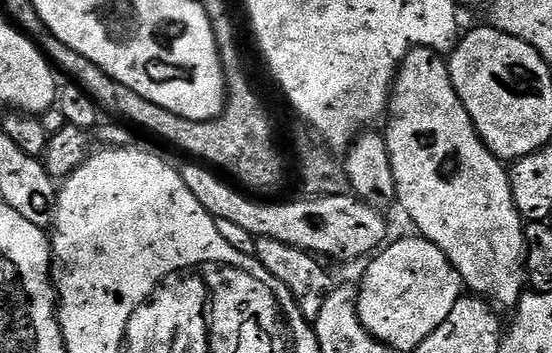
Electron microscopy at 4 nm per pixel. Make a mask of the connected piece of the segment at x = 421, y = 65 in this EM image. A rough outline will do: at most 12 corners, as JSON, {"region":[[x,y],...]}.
{"region":[[436,50],[383,128],[396,202],[474,296],[516,308],[525,228],[506,164]]}

